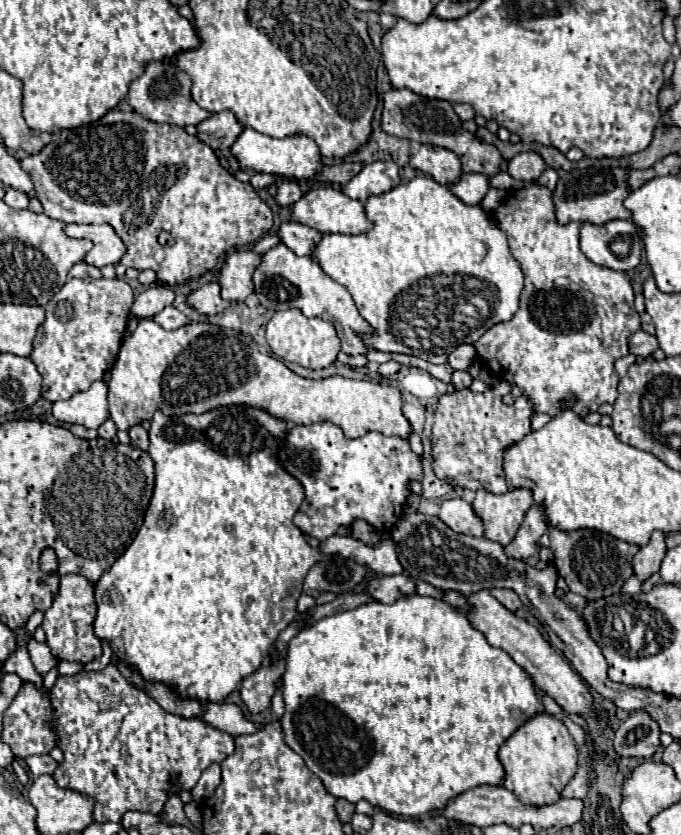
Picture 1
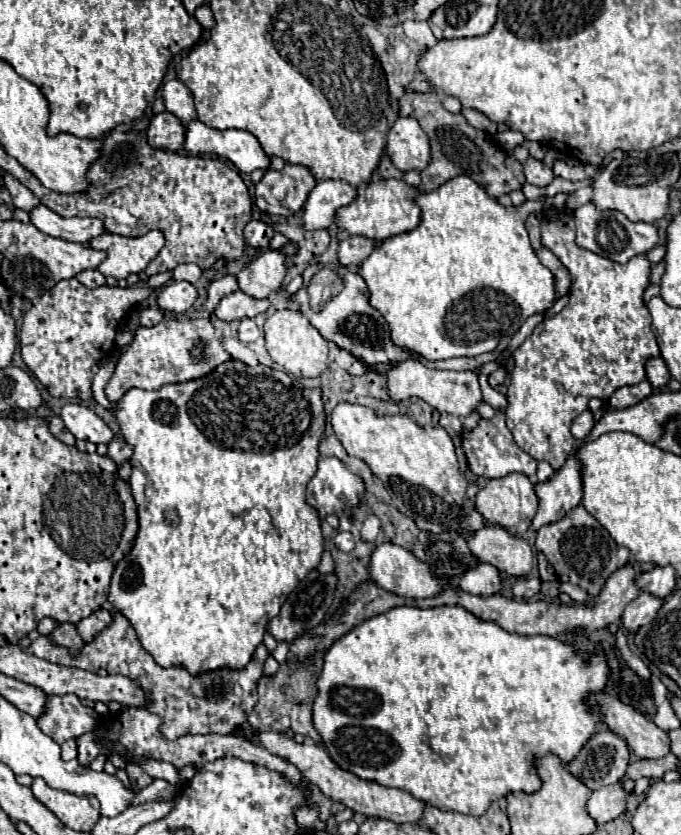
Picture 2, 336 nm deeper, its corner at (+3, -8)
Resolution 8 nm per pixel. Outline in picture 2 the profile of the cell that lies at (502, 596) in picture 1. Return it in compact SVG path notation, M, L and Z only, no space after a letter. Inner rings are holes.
M477 563L475 567L467 569L465 573L461 573L459 577L459 587L465 593L473 593L473 595L489 595L489 593L499 593L499 571L489 565L489 563Z

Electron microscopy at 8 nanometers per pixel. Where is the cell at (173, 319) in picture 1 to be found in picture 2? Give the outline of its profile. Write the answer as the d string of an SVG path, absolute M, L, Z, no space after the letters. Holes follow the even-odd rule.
M145 307L145 309L139 313L139 321L141 321L141 325L145 325L145 327L153 327L153 325L157 325L161 319L163 319L163 313L161 313L157 307Z

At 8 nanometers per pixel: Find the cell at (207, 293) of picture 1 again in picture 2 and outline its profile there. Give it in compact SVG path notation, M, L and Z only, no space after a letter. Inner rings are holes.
M235 291L235 293L227 295L225 299L221 299L219 307L215 309L215 315L221 321L257 317L259 313L265 313L269 309L269 305L271 305L269 299L255 299L255 297L249 297L243 291Z

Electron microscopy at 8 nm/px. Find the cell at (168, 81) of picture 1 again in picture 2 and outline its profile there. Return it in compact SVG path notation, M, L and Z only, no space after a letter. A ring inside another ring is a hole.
M179 79L167 81L163 85L161 97L165 103L165 111L173 113L183 125L189 123L193 117L197 117L197 111L193 105L193 95L183 81L179 81Z

